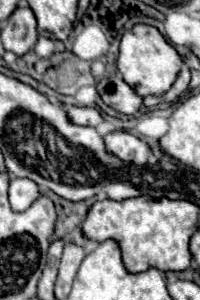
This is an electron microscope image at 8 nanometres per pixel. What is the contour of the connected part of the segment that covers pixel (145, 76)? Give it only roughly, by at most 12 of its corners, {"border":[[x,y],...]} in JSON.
{"border":[[156,27],[120,39],[118,69],[138,95],[164,95],[182,67]]}

